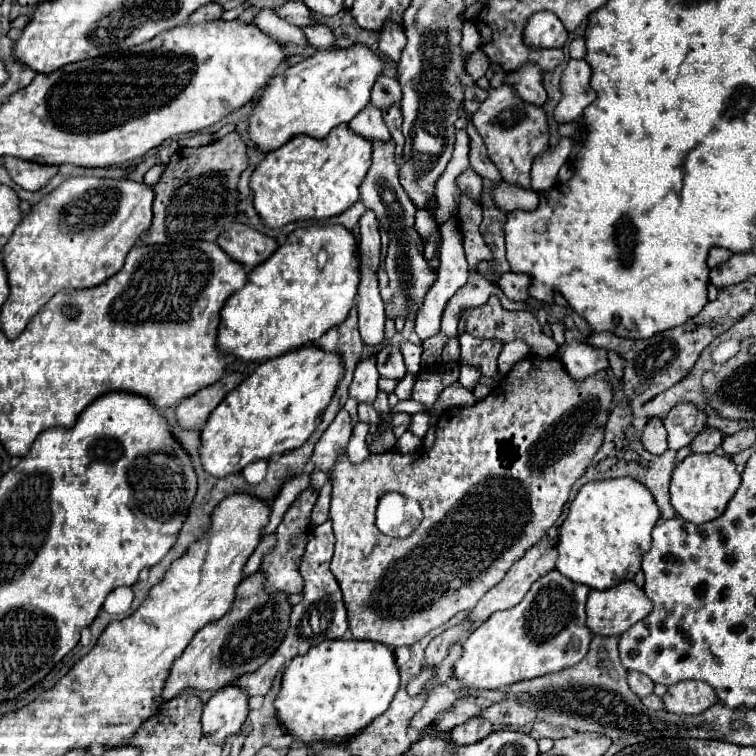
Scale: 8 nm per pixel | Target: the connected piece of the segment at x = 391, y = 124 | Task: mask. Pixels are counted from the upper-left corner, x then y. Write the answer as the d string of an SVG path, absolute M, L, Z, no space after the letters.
M393 105L393 107L387 107L383 109L383 119L391 131L391 137L395 141L395 163L401 171L403 163L405 163L405 157L403 157L403 145L405 145L405 137L401 133L401 125L403 125L403 115L401 115L401 109L399 105Z

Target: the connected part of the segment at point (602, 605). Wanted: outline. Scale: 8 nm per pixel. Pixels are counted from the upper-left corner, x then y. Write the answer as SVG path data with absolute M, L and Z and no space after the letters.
M623 581L605 591L591 589L589 597L587 597L587 627L595 635L605 635L605 637L621 635L631 625L645 619L649 613L651 613L651 603L649 603L647 595L643 593L643 589L637 587L633 581Z

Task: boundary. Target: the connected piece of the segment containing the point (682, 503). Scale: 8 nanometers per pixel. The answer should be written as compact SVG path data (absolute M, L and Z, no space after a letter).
M691 453L681 463L677 463L671 477L671 505L679 517L693 523L707 523L717 519L727 503L733 499L741 483L741 473L737 473L737 465L731 457L717 453Z

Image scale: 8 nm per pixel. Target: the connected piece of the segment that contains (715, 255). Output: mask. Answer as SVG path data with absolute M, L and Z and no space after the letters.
M713 247L713 249L709 251L707 265L713 269L713 267L717 267L719 263L723 263L725 259L729 259L729 255L731 255L731 251L729 251L729 249L723 249L723 247Z

